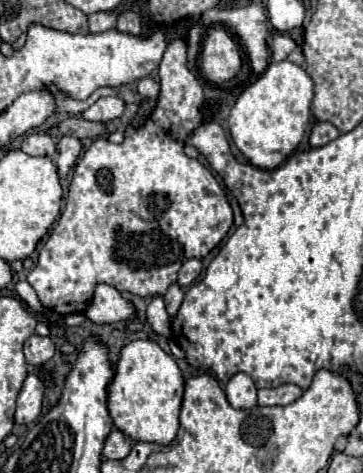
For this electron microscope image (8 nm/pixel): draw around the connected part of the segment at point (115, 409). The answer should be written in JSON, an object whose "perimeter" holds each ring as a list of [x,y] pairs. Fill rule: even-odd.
{"perimeter":[[[136,339],[120,349],[120,359],[114,365],[114,377],[108,385],[108,413],[114,425],[134,441],[168,445],[178,431],[182,393],[184,375],[174,357],[150,339]]]}

